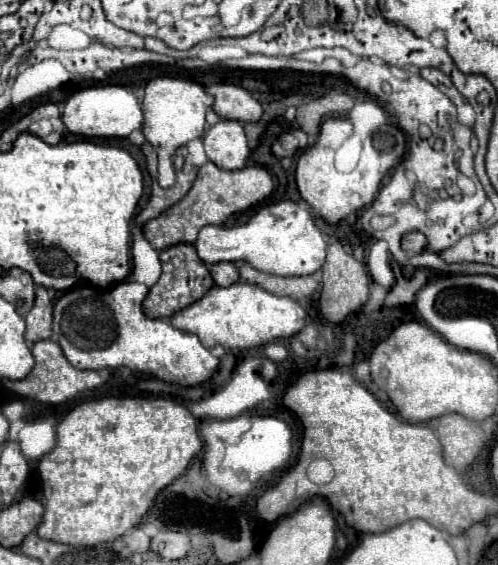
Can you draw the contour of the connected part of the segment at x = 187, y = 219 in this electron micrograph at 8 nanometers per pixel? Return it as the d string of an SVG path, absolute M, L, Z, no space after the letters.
M206 162L198 168L198 176L190 192L172 208L162 212L162 216L152 218L144 224L142 236L150 242L154 250L164 250L178 242L192 244L202 226L222 224L230 214L255 207L271 195L274 179L270 171L261 165L247 165L240 170L222 170L212 162Z

